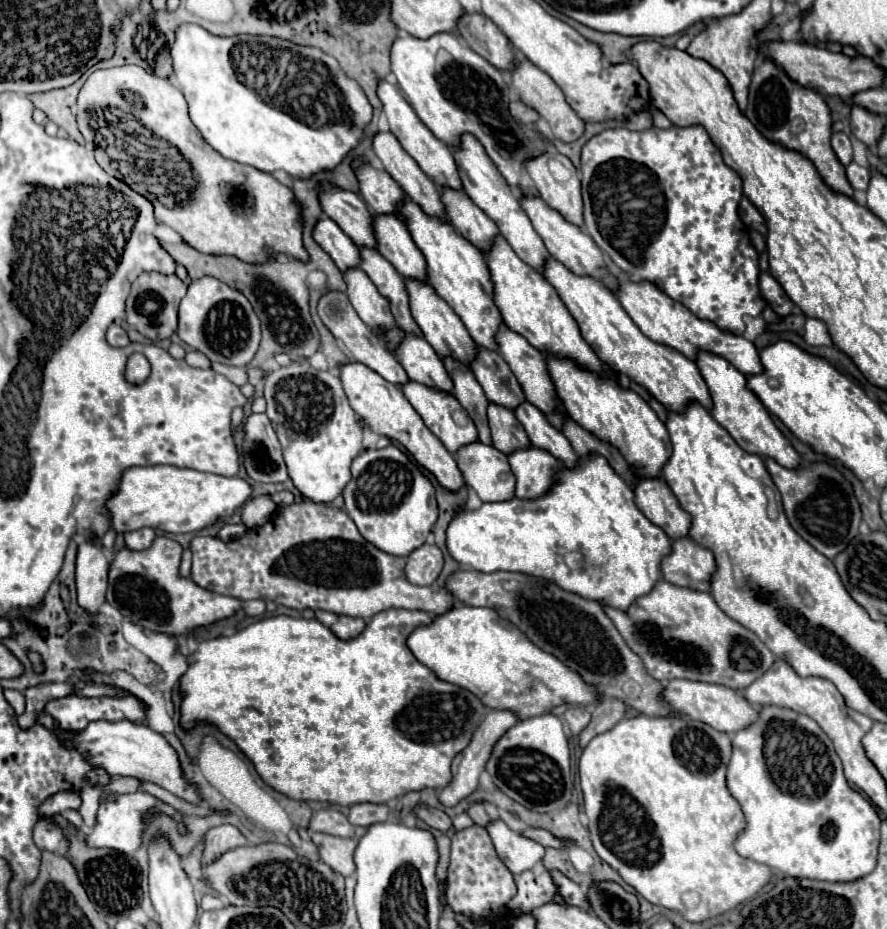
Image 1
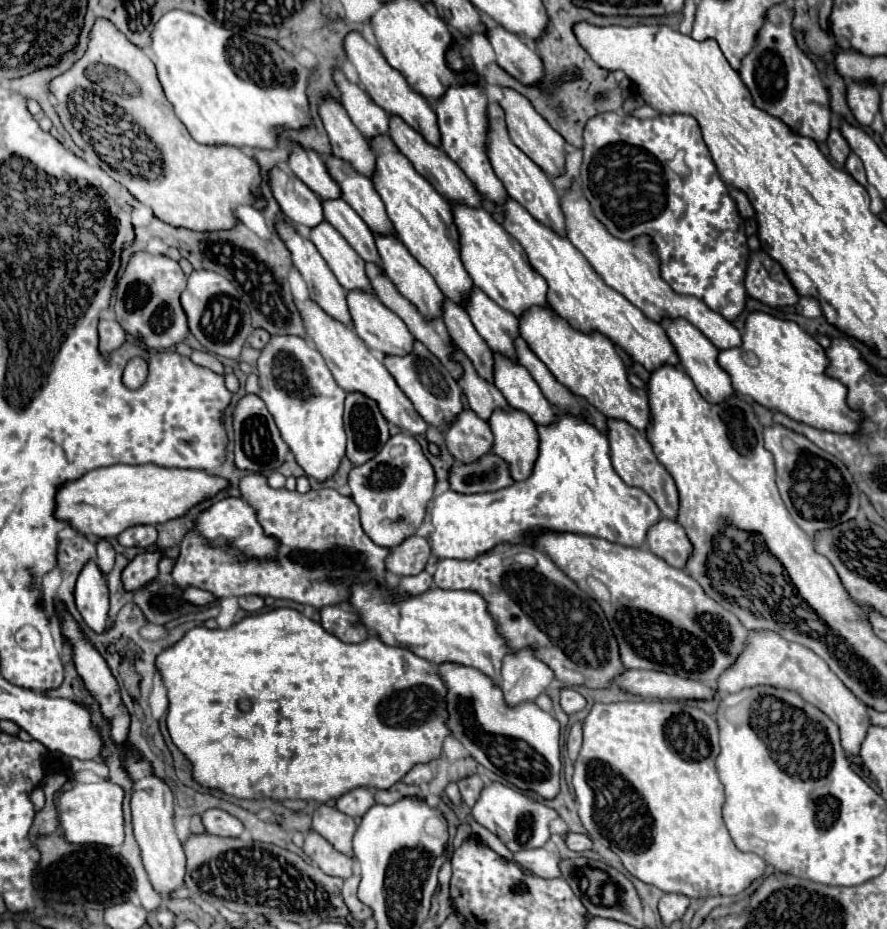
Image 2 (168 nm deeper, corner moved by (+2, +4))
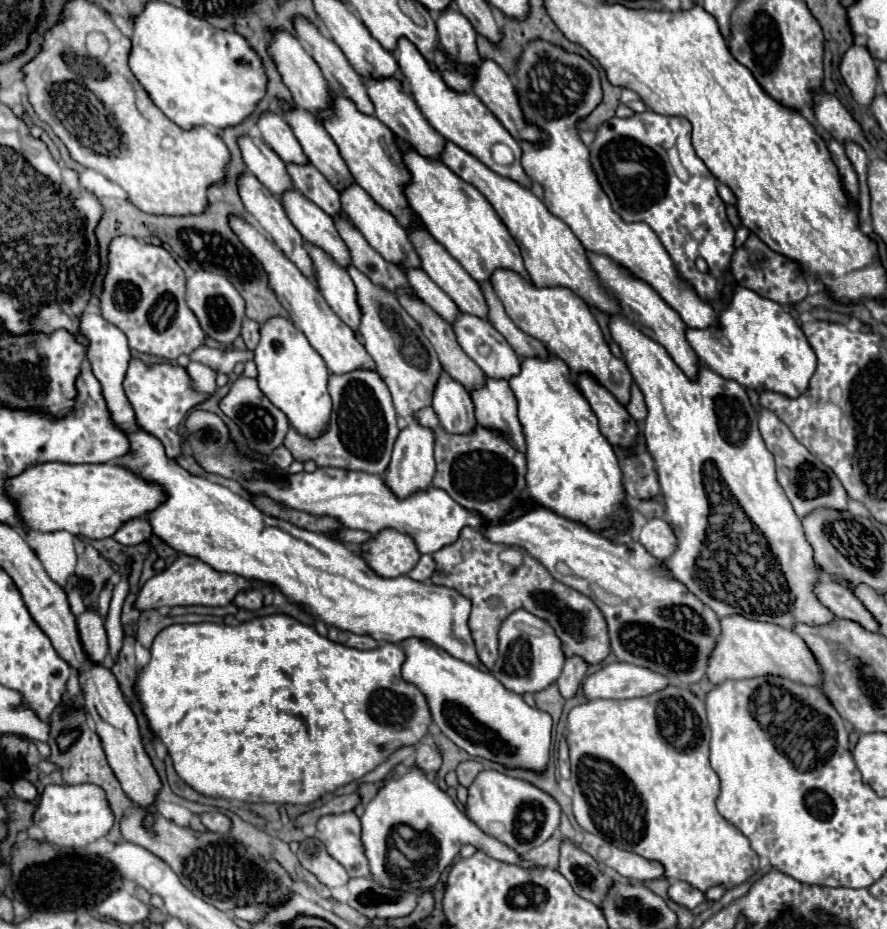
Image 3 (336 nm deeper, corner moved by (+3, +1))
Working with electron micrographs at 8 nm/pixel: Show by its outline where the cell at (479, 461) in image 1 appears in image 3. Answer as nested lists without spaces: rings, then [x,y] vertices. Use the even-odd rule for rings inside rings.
[[[446,372],[440,376],[434,390],[432,408],[440,420],[440,426],[450,434],[470,434],[478,424],[474,420],[474,402],[470,400],[470,394]]]

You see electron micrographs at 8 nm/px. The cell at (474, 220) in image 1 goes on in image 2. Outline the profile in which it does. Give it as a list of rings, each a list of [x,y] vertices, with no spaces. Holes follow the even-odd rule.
[[[397,115],[389,117],[389,137],[395,141],[395,145],[399,145],[401,153],[415,165],[415,169],[423,177],[427,177],[427,181],[431,181],[431,185],[437,189],[439,195],[443,195],[445,199],[447,197],[463,197],[463,201],[467,201],[467,205],[479,205],[479,193],[475,193],[473,183],[459,169],[459,165],[453,159],[449,159],[449,155],[441,147],[435,147],[435,145],[427,143],[425,137],[419,131],[415,131],[411,125],[407,125]]]

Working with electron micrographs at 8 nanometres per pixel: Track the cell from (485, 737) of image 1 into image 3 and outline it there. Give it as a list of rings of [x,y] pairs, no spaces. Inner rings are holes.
[[[526,610],[512,612],[502,628],[500,628],[500,648],[498,648],[498,660],[492,668],[492,674],[514,694],[526,694],[526,692],[540,692],[548,688],[562,672],[564,666],[564,652],[560,648],[560,640],[556,638],[554,630],[548,626],[548,622],[532,616]]]

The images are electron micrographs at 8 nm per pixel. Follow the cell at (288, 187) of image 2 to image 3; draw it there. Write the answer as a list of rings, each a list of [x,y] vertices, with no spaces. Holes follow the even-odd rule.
[[[258,136],[240,138],[238,144],[250,174],[254,174],[260,180],[260,184],[264,184],[274,196],[282,198],[288,190],[294,188],[290,174],[286,172],[286,164]]]

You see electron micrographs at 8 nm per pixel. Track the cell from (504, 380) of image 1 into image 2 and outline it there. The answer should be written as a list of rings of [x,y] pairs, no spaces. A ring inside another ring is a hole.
[[[445,297],[443,321],[451,339],[467,353],[467,357],[471,357],[475,369],[479,369],[479,373],[491,381],[491,353],[487,353],[489,345],[483,341],[483,337],[479,337],[479,333],[475,333],[475,327],[471,325],[467,313],[463,313],[463,307]]]

